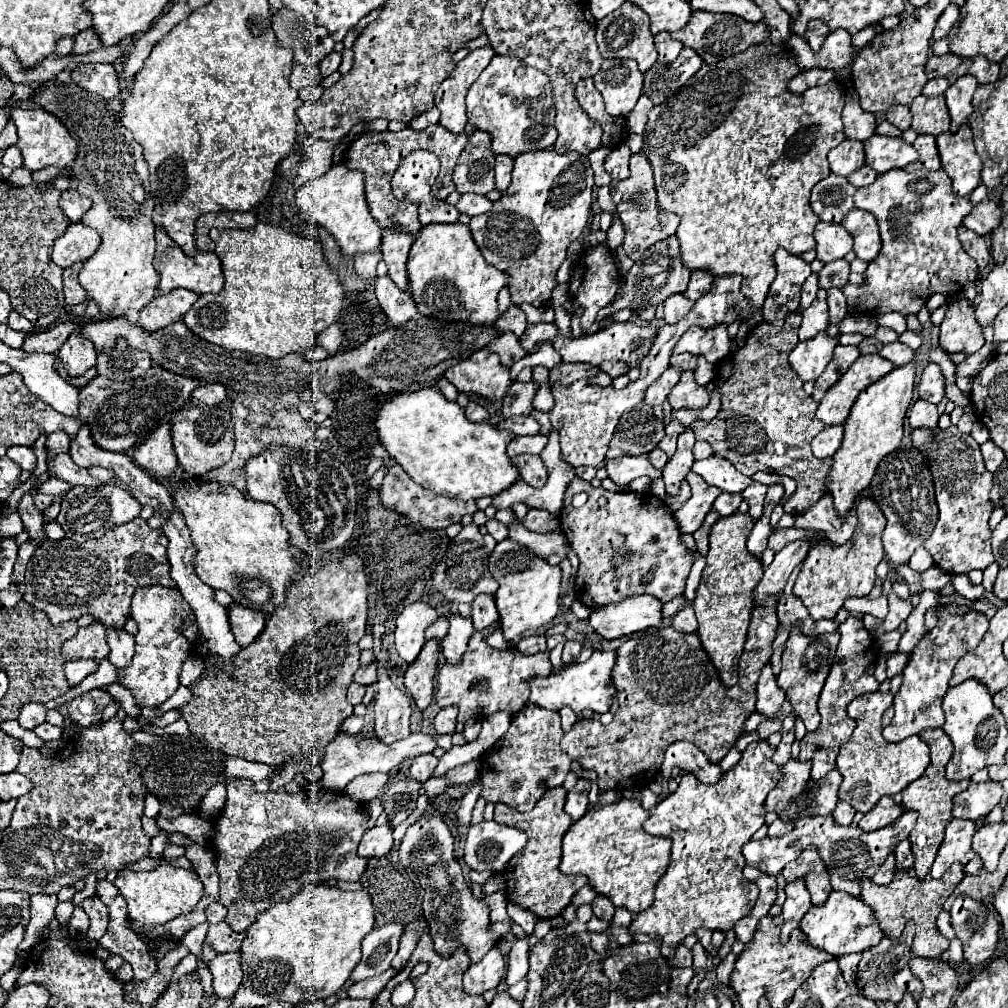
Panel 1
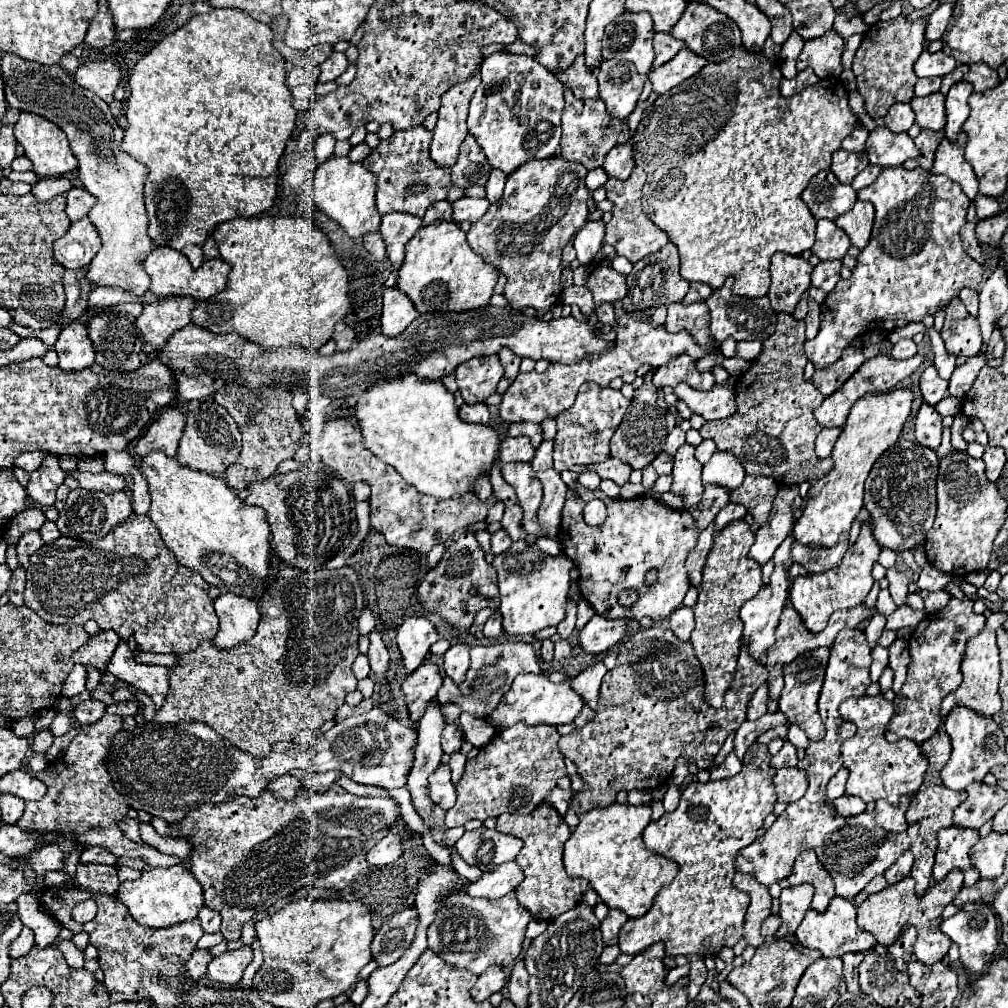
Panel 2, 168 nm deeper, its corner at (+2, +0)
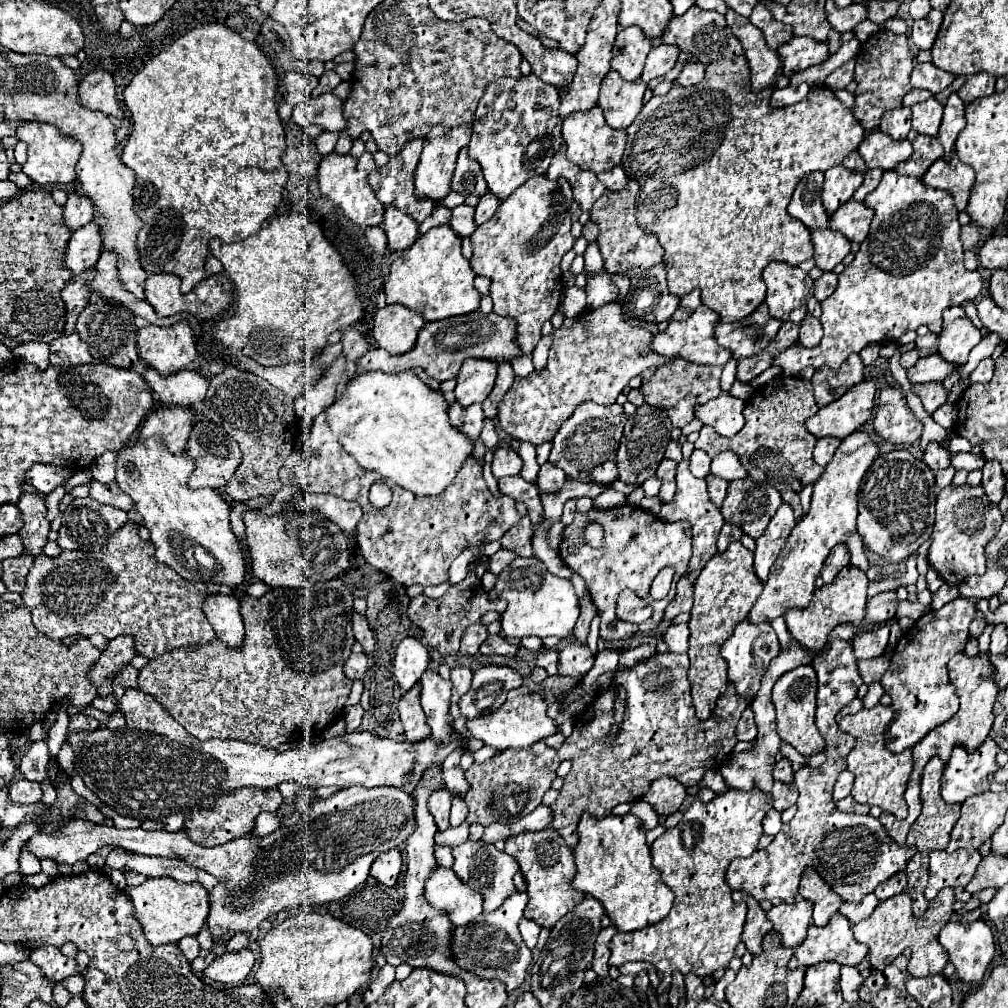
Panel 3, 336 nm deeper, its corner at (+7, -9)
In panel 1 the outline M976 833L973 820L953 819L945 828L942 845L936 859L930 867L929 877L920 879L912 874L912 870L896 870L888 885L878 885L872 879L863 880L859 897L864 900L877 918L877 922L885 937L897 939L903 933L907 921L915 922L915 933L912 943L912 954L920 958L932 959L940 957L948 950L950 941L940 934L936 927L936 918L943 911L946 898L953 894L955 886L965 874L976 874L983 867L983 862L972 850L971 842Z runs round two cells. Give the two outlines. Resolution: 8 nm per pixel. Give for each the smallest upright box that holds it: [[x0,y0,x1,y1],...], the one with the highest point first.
[[929,819,983,878],[859,862,964,959]]

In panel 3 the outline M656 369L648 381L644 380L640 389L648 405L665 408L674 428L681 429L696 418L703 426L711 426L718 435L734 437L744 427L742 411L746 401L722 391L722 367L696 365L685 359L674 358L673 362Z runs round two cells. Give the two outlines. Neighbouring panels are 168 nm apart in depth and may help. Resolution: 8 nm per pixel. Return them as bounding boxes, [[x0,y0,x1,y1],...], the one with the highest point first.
[[641,358,722,428],[694,391,745,437]]

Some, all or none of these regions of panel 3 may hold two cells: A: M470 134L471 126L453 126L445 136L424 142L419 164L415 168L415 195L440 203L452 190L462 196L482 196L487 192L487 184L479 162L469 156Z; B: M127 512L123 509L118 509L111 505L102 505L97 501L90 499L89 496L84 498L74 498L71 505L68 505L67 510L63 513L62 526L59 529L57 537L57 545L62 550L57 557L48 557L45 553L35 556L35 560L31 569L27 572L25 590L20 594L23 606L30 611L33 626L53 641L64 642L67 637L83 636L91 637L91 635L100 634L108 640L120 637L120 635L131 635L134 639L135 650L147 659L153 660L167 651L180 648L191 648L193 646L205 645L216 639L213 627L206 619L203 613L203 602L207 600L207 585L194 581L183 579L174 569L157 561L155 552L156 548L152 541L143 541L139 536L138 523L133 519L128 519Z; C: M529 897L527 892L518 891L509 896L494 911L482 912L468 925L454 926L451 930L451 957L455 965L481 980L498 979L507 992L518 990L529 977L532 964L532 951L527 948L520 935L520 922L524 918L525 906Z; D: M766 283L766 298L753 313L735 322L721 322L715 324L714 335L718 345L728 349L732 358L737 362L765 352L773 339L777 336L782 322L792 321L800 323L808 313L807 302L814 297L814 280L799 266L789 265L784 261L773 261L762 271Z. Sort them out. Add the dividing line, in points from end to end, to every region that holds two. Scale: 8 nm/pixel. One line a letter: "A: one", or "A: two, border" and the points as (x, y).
A: two, border (467, 146), (464, 146), (457, 154), (449, 185), (451, 190)
B: two, border (128, 520), (108, 539), (107, 544), (99, 549), (93, 551), (86, 549), (62, 550)
C: one
D: two, border (765, 302), (768, 314), (782, 321)

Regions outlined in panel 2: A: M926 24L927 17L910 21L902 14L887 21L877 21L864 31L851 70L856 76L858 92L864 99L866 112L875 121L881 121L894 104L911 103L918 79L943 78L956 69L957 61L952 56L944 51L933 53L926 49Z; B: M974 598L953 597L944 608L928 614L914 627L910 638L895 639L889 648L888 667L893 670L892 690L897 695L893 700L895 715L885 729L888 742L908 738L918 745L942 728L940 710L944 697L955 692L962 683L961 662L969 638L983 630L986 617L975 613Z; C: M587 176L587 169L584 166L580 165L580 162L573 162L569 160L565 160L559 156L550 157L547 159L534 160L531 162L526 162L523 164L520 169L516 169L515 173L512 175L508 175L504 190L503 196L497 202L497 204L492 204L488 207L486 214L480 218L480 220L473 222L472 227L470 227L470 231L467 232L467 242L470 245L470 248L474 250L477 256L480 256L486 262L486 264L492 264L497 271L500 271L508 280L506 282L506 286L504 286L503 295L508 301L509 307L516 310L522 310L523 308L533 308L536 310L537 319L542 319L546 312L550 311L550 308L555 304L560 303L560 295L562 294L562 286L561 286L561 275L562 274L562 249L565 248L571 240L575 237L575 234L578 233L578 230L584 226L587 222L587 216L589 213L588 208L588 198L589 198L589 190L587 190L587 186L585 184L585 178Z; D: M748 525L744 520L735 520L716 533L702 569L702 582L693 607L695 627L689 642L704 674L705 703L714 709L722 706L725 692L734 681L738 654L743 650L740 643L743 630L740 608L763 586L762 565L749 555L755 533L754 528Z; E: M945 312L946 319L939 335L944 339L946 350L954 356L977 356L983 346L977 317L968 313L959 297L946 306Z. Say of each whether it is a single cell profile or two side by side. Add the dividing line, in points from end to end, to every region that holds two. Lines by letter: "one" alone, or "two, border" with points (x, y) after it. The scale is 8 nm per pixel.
A: two, border (925, 49), (918, 55), (912, 67), (919, 78)
B: two, border (909, 639), (907, 642), (909, 663), (907, 665), (906, 678), (897, 695)
C: one
D: one
E: one

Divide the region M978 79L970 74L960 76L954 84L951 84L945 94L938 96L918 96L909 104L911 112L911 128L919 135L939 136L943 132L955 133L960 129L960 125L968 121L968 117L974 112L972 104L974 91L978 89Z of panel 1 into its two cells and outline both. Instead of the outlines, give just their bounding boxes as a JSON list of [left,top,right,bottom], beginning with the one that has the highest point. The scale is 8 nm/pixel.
[[945,74,978,133],[909,95,951,136]]

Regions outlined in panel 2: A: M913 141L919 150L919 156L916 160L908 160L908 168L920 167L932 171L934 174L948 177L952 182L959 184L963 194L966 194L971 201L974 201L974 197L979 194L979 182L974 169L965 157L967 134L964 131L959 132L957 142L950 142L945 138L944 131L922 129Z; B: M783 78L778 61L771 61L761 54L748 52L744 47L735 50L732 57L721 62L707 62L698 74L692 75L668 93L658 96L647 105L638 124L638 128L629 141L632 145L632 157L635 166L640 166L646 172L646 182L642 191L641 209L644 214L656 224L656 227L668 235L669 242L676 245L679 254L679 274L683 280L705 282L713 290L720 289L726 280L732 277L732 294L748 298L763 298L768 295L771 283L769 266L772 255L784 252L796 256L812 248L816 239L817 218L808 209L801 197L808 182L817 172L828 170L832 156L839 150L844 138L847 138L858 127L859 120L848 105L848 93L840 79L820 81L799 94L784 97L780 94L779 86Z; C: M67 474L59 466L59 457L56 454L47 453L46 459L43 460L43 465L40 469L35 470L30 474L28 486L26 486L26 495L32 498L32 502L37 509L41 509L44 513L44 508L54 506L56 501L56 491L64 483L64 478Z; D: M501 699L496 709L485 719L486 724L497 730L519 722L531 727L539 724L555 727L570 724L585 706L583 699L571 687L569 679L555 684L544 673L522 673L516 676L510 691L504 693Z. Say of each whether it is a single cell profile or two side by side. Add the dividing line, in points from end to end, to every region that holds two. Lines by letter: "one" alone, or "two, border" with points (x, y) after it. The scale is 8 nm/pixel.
A: two, border (944, 137), (935, 149), (931, 170)
B: one
C: one
D: one

